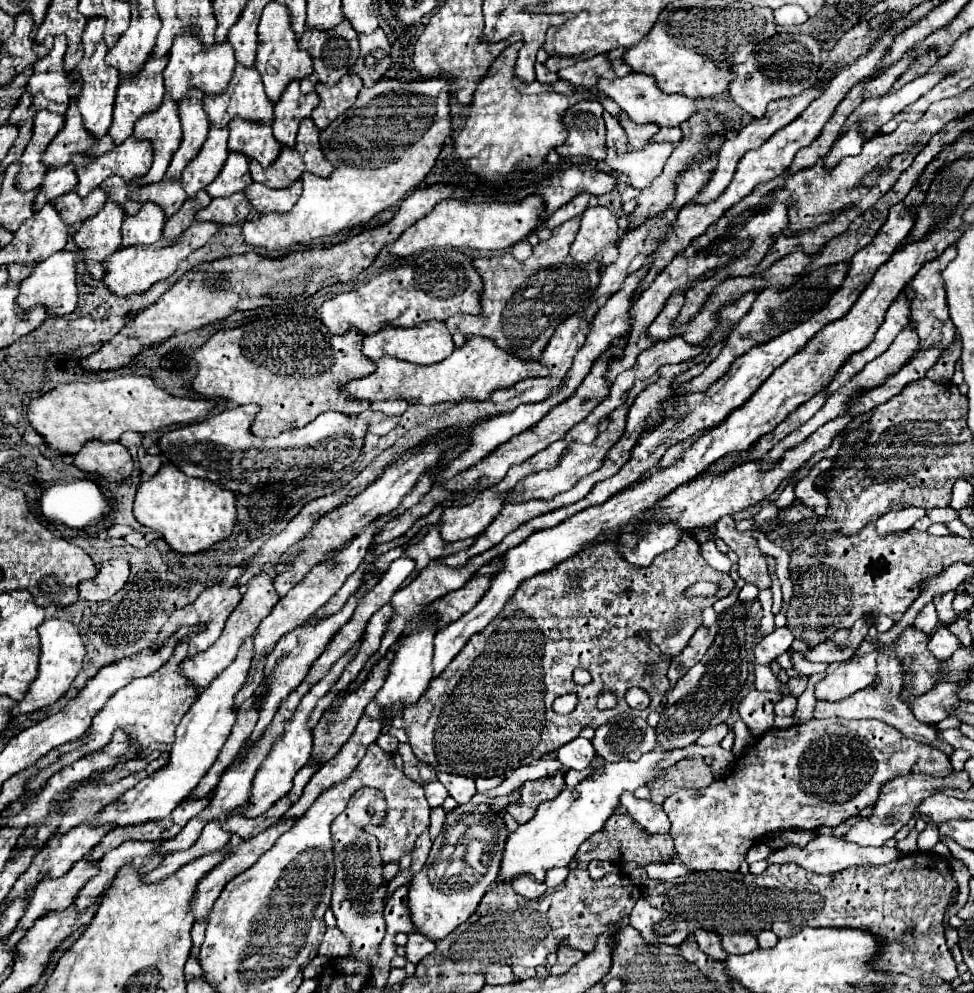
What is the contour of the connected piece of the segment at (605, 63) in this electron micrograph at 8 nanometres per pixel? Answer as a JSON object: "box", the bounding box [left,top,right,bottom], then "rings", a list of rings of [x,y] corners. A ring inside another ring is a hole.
{"box":[558,54,616,88],"rings":[[[598,54],[594,58],[586,58],[586,60],[578,60],[574,66],[568,66],[568,68],[562,68],[558,72],[558,76],[562,80],[568,80],[570,84],[574,86],[584,86],[584,88],[592,88],[596,86],[598,78],[608,78],[608,80],[614,80],[616,74],[610,66],[610,60],[608,60],[608,54]]]}

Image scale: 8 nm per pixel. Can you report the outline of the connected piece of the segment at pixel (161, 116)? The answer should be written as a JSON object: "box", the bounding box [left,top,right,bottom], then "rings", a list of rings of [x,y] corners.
{"box":[134,94,182,186],"rings":[[[166,94],[164,102],[160,104],[160,108],[156,112],[146,114],[136,122],[134,138],[152,142],[152,150],[154,150],[152,168],[148,170],[146,176],[142,176],[140,186],[160,182],[168,170],[172,154],[178,150],[178,144],[182,140],[182,126],[178,120],[178,104],[172,102],[170,96]]]}

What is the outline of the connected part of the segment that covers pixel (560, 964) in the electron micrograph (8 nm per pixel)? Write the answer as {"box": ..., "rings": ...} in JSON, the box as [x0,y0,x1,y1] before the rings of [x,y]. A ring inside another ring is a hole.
{"box":[550,948,584,976],"rings":[[[560,948],[558,950],[558,962],[550,968],[552,970],[552,974],[554,976],[562,976],[562,974],[566,974],[566,970],[570,968],[570,966],[574,966],[578,960],[582,960],[584,958],[584,954],[582,952],[574,952],[572,948]]]}

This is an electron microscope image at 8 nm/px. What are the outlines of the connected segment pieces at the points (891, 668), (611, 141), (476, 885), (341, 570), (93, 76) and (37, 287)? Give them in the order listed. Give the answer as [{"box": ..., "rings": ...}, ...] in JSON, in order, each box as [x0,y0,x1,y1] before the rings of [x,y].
[{"box":[814,644,954,758],"rings":[[[880,644],[878,650],[878,672],[880,676],[874,680],[874,684],[870,688],[864,688],[860,692],[856,692],[854,696],[842,700],[842,702],[816,702],[816,710],[814,710],[814,718],[830,718],[830,716],[838,716],[838,718],[876,718],[880,722],[886,722],[888,726],[894,726],[896,730],[900,730],[902,734],[906,734],[912,740],[918,740],[922,744],[930,744],[934,748],[940,748],[948,758],[954,754],[954,748],[950,744],[946,744],[944,740],[938,738],[936,728],[922,724],[914,718],[914,714],[910,712],[908,704],[900,700],[900,686],[902,686],[902,668],[900,668],[900,660],[894,652],[896,644]]]},{"box":[604,112,628,152],"rings":[[[604,112],[604,122],[606,122],[606,144],[610,148],[618,148],[620,152],[628,150],[628,140],[626,140],[626,134],[624,134],[622,126],[618,124],[618,120],[612,118],[608,112]]]},{"box":[408,804,508,940],"rings":[[[482,804],[476,814],[460,814],[460,806],[452,812],[454,816],[446,816],[444,830],[440,836],[462,836],[466,844],[466,856],[462,858],[464,868],[458,868],[458,864],[454,866],[454,862],[448,860],[436,864],[434,856],[424,864],[419,873],[413,875],[408,886],[408,910],[414,930],[430,940],[446,938],[454,928],[466,922],[470,914],[474,914],[486,890],[496,882],[502,860],[502,848],[508,838],[508,830],[502,816],[494,816],[494,812],[486,808],[486,804]]]},{"box":[236,512,400,708],"rings":[[[392,512],[390,516],[386,516],[386,518],[380,518],[378,522],[372,522],[372,524],[368,524],[346,548],[342,548],[332,560],[328,560],[328,562],[324,562],[324,564],[318,564],[318,566],[314,566],[308,574],[306,574],[306,578],[302,580],[302,582],[298,582],[284,598],[280,598],[280,602],[276,604],[276,608],[274,608],[274,612],[266,618],[266,620],[262,620],[262,624],[258,626],[258,632],[256,632],[256,636],[254,636],[254,660],[252,660],[252,668],[250,668],[250,672],[248,672],[248,680],[244,682],[244,686],[242,686],[242,690],[238,692],[238,696],[236,696],[236,708],[244,702],[244,700],[248,700],[252,694],[254,694],[254,690],[262,684],[262,676],[264,676],[264,666],[266,666],[266,658],[268,658],[268,654],[274,650],[274,644],[286,634],[286,632],[290,632],[290,630],[294,630],[296,626],[302,626],[318,608],[322,608],[340,588],[342,588],[342,584],[346,582],[346,578],[362,564],[362,560],[364,560],[364,556],[366,556],[366,552],[372,548],[372,544],[374,544],[374,536],[376,536],[376,532],[380,532],[382,530],[382,526],[388,522],[388,520],[392,520],[392,516],[396,516],[396,514],[400,514],[400,512]]]},{"box":[76,20,120,138],"rings":[[[88,20],[84,36],[82,36],[82,44],[84,44],[84,58],[80,60],[80,64],[76,66],[76,74],[80,76],[80,84],[82,84],[82,96],[78,100],[78,110],[82,114],[82,124],[88,130],[88,134],[92,134],[94,138],[102,138],[110,124],[112,124],[112,108],[114,108],[114,98],[116,98],[116,88],[120,82],[118,70],[106,66],[104,58],[106,58],[106,44],[102,44],[102,28],[104,28],[104,20]]]},{"box":[16,252,78,316],"rings":[[[56,252],[48,260],[36,266],[36,270],[20,284],[20,294],[16,298],[18,306],[28,312],[36,306],[44,306],[50,316],[66,316],[72,314],[78,306],[78,290],[76,290],[76,268],[74,268],[74,252]]]}]

